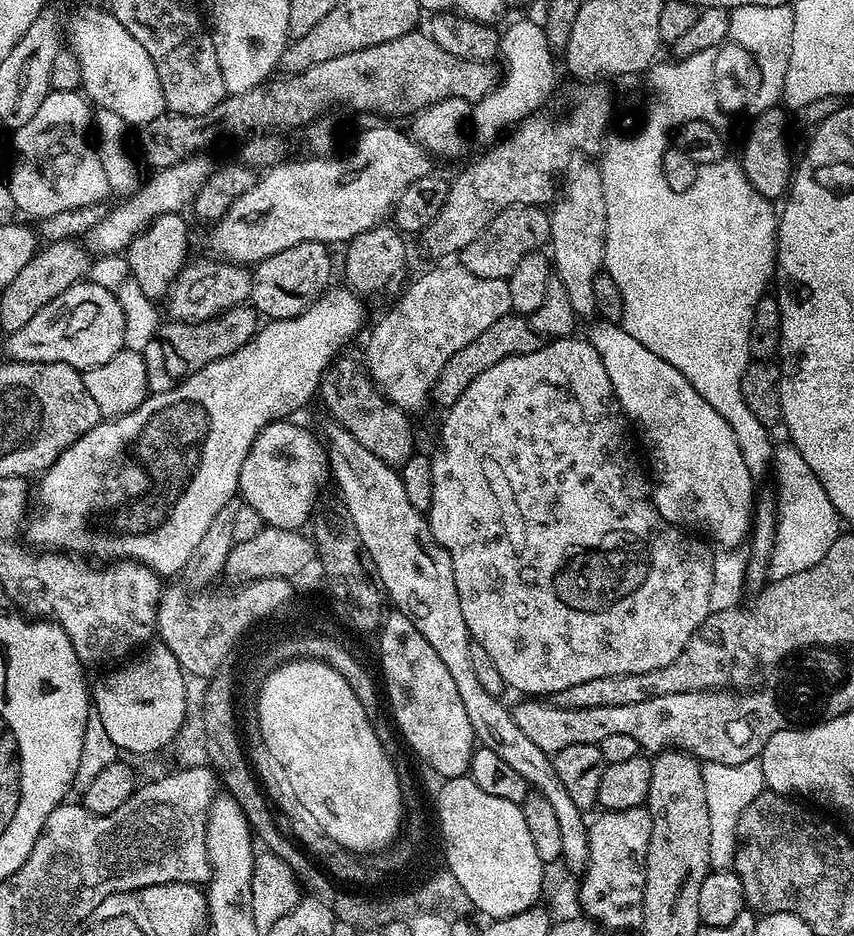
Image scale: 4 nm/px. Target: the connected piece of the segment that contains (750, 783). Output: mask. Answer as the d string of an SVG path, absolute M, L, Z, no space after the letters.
M759 757L740 764L706 762L702 766L703 786L706 788L707 810L710 812L710 862L713 871L727 871L735 865L739 844L737 826L746 806L765 789Z

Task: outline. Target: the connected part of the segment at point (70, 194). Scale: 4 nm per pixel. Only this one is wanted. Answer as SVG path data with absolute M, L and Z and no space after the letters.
M76 90L49 91L34 118L11 133L12 169L8 172L8 192L13 202L31 218L99 205L103 196L109 195L97 149L91 143L88 145L94 112L79 94Z

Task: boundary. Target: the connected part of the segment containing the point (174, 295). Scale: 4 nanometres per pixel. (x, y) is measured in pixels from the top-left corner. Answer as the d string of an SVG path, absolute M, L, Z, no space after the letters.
M213 260L191 261L185 265L179 277L172 283L164 305L167 315L174 320L196 323L209 320L226 309L243 305L252 295L252 275L247 267L232 261Z

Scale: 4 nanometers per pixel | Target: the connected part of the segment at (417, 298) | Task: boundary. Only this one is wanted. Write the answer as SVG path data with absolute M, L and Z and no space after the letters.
M448 263L452 264L432 268L412 285L409 283L399 293L400 301L373 326L368 336L368 349L363 356L368 375L387 400L405 410L429 403L442 366L466 342L474 342L490 322L498 322L498 318L512 312L507 280L478 278L478 274L470 274L460 263Z

